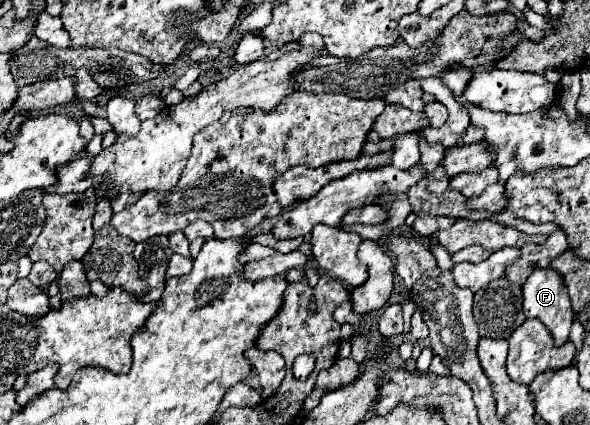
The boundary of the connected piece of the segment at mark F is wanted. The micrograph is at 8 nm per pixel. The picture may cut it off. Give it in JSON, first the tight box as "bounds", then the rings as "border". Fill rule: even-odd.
{"bounds":[522,268,574,346],"border":[[[538,268],[528,276],[522,290],[524,314],[542,320],[558,346],[568,342],[574,312],[570,308],[570,296],[562,274],[554,268]]]}

